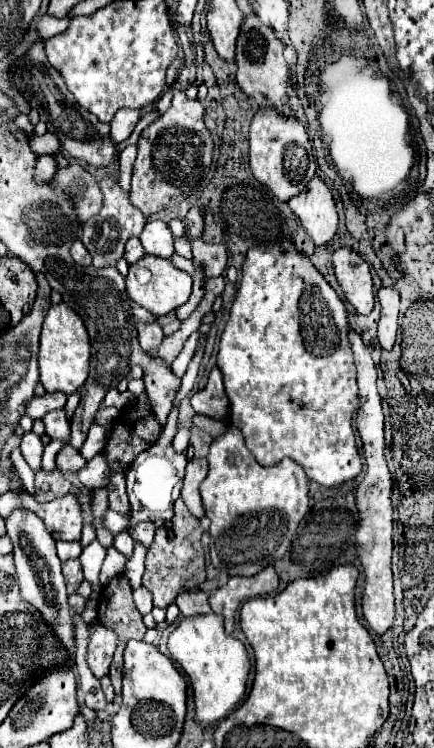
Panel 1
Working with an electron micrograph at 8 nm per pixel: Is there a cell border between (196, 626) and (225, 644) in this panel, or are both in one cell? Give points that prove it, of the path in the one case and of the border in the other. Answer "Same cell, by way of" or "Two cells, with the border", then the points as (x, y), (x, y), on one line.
Same cell, by way of (207, 637)

